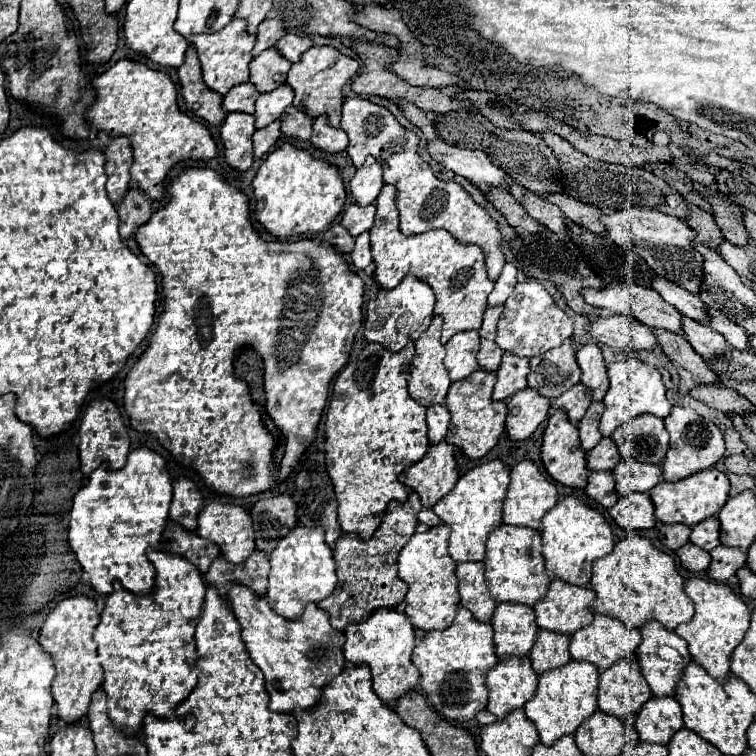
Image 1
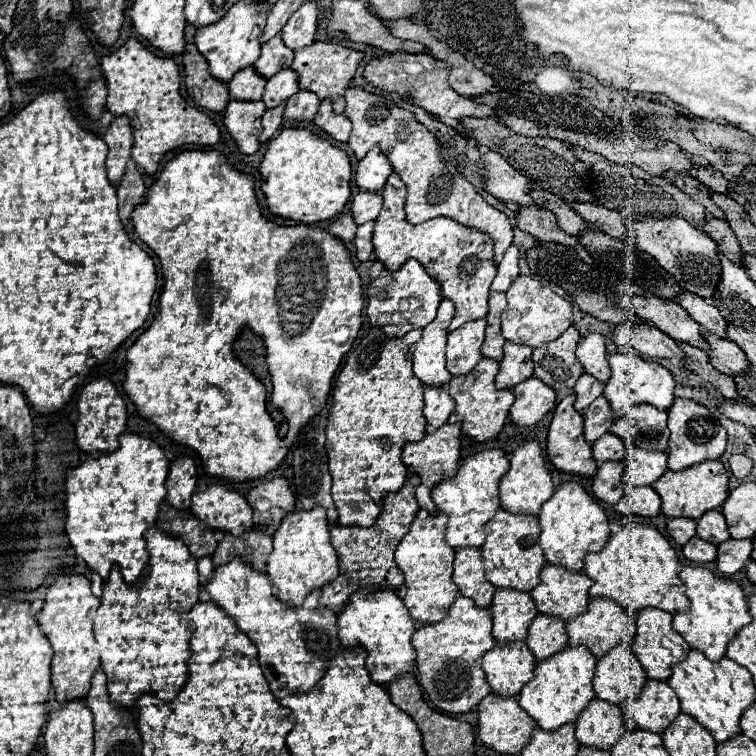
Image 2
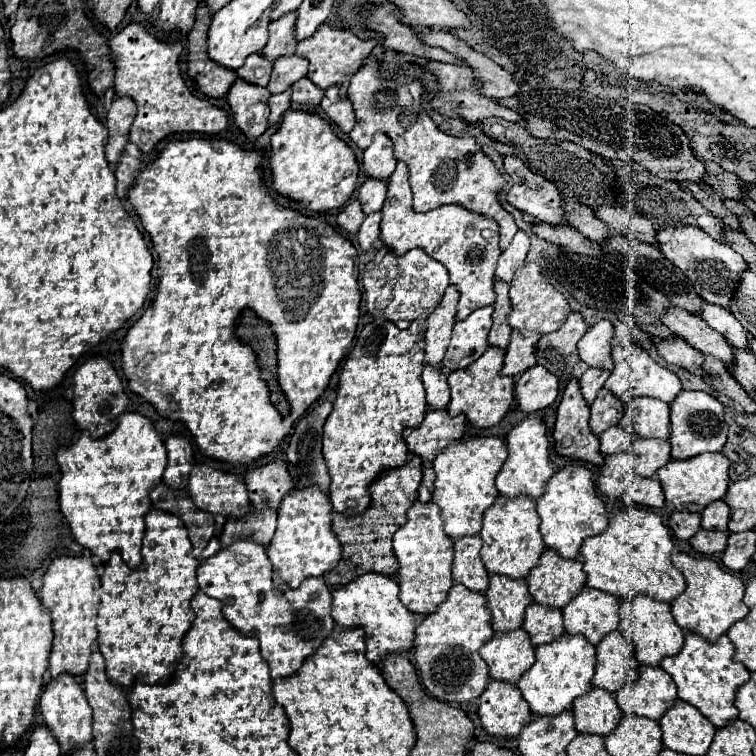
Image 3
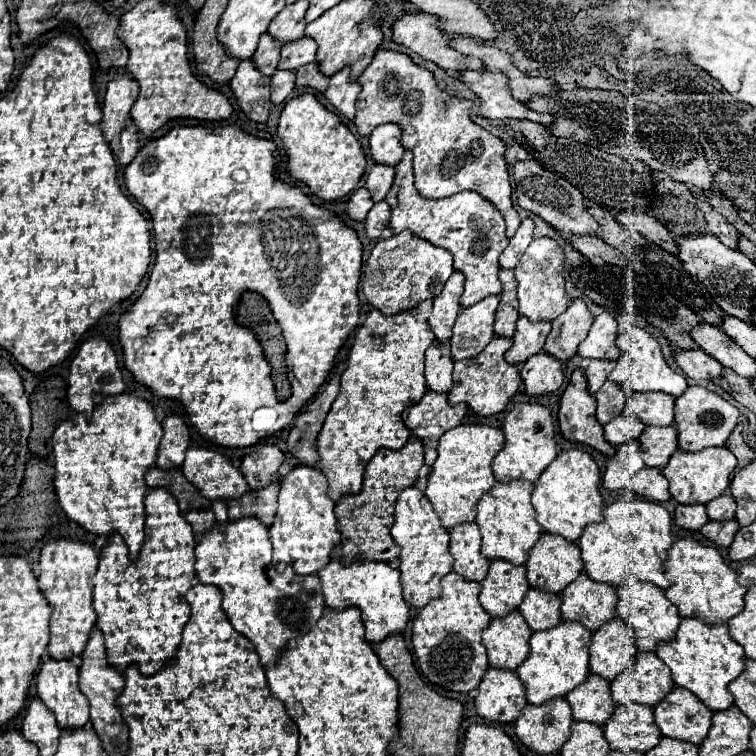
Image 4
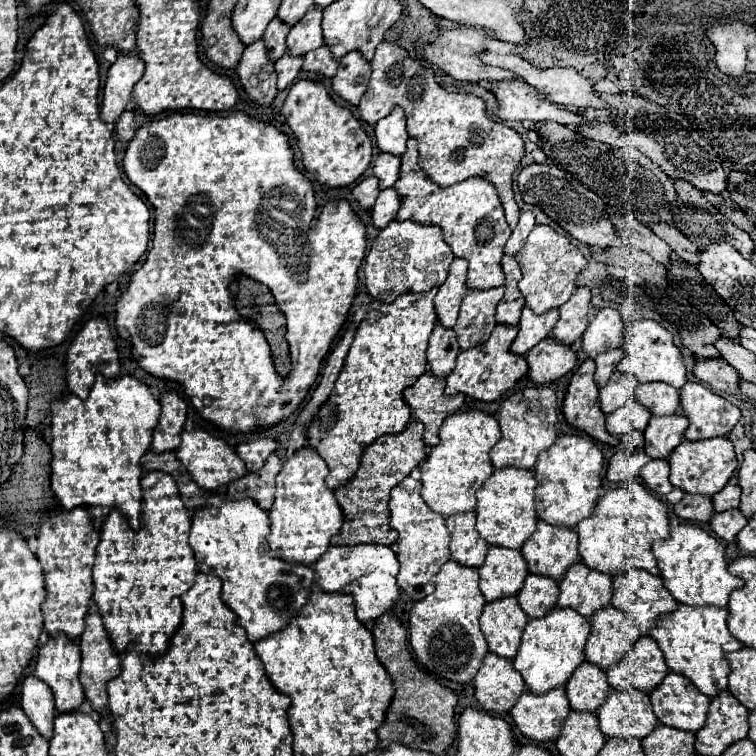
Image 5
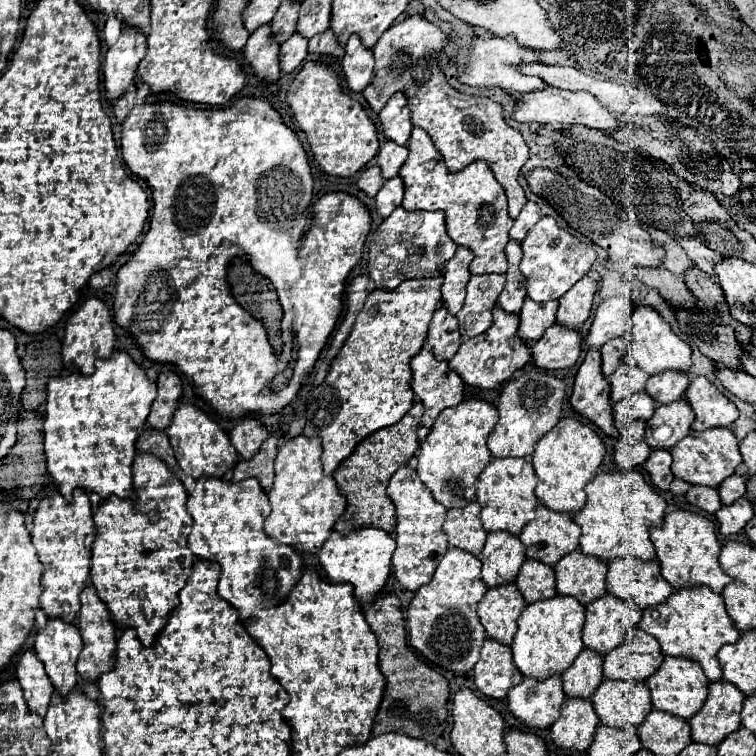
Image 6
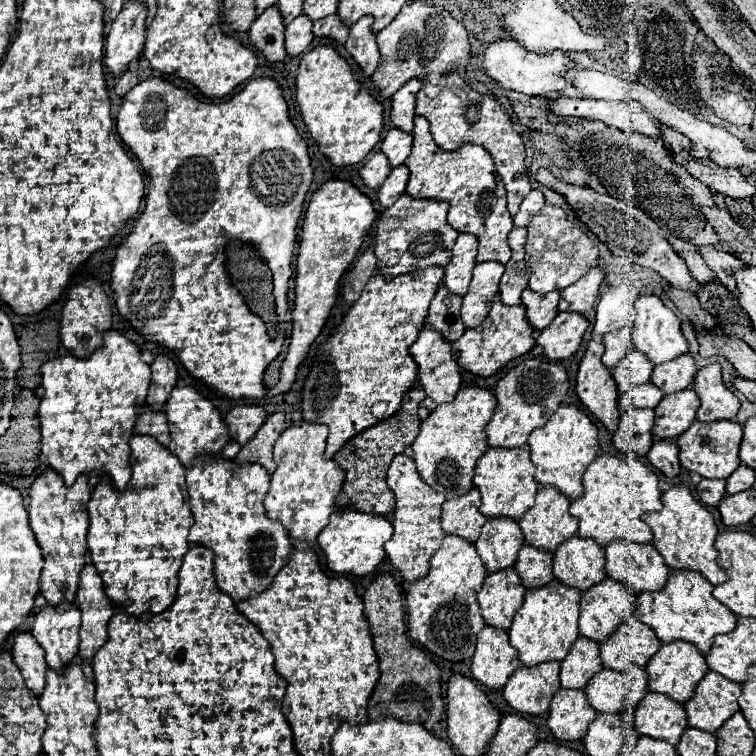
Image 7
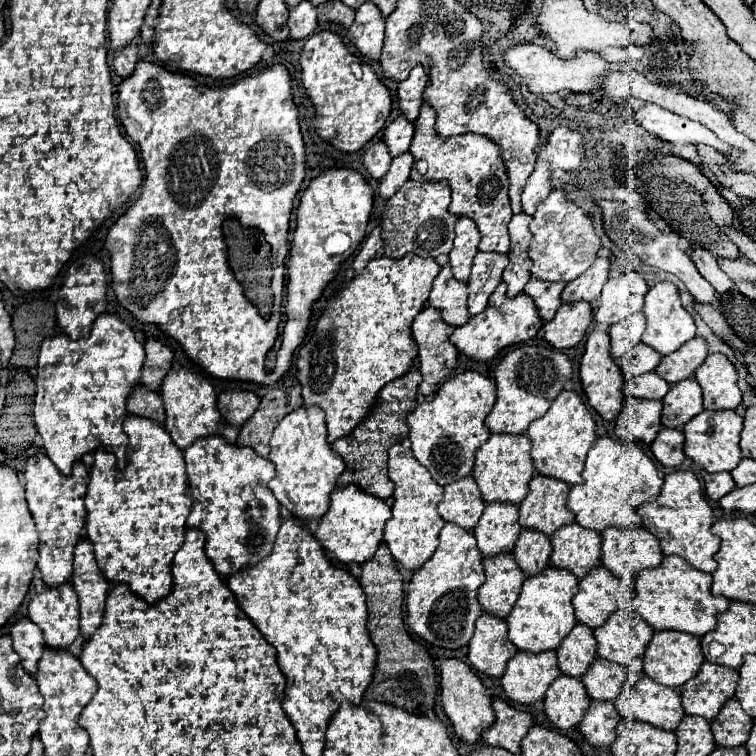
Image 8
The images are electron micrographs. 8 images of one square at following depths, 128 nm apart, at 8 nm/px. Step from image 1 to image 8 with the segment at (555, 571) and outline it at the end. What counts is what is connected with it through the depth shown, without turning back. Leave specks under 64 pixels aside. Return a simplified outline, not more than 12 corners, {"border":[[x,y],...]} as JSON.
{"border":[[562,390],[530,424],[538,474],[584,482],[596,440],[588,406]]}

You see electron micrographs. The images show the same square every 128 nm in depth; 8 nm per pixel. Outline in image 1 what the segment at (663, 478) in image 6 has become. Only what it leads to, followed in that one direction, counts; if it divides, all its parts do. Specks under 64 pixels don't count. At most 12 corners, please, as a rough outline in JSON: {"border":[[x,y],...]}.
{"border":[[648,494],[620,498],[610,516],[626,530],[656,524]]}

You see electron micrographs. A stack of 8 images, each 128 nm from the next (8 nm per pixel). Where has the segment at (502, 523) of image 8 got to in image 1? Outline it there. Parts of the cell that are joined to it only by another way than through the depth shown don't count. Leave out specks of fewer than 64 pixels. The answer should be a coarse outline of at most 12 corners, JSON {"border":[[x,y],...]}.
{"border":[[500,604],[490,620],[500,660],[528,656],[534,610]]}

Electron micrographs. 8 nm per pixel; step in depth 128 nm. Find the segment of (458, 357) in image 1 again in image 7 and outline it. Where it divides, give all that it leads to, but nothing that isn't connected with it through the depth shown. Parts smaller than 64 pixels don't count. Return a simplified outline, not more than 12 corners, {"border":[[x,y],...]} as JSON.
{"border":[[476,264],[462,300],[462,322],[476,328],[488,316],[504,266]]}

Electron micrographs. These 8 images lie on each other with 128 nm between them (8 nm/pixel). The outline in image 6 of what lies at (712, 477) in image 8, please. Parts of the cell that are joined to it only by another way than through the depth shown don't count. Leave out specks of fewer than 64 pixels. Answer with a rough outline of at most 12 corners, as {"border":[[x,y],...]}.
{"border":[[694,488],[686,502],[708,514],[722,508],[718,490]]}

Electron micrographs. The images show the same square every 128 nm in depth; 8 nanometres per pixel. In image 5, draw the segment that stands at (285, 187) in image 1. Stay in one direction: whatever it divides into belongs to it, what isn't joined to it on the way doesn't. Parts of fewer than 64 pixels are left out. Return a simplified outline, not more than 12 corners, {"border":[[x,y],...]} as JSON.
{"border":[[298,80],[282,114],[306,172],[344,188],[372,142],[320,82]]}

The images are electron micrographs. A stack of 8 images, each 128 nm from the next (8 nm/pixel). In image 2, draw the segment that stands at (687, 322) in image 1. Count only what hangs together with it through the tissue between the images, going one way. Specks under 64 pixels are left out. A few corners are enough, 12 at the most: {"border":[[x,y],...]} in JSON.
{"border":[[706,330],[708,358],[716,370],[734,376],[748,368],[738,344]]}

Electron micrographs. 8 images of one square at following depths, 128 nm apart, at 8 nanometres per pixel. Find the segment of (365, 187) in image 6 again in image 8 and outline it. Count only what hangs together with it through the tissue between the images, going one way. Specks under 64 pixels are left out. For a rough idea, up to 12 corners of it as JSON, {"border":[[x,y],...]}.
{"border":[[384,140],[374,142],[362,164],[374,180],[380,180],[392,162]]}

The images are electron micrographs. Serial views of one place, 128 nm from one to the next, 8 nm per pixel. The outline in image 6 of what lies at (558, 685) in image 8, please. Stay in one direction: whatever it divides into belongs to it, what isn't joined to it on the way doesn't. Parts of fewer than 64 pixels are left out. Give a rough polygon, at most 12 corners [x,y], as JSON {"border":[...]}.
{"border":[[568,698],[550,734],[586,752],[600,720],[592,702]]}

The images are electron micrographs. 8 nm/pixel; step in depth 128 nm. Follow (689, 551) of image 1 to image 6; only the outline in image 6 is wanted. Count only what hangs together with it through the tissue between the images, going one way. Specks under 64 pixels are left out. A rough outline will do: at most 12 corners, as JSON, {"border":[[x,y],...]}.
{"border":[[750,500],[722,506],[714,516],[720,534],[732,536],[754,516]]}

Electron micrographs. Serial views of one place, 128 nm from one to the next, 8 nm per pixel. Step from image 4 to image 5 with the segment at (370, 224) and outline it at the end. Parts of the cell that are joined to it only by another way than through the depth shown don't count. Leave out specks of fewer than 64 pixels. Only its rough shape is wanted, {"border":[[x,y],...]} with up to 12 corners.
{"border":[[394,188],[382,190],[372,224],[380,230],[396,218],[400,200]]}

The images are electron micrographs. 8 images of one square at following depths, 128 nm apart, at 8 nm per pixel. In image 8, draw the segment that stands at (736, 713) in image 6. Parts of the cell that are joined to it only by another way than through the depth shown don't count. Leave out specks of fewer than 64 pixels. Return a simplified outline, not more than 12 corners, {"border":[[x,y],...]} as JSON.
{"border":[[704,662],[680,688],[690,716],[712,722],[734,698],[738,672]]}

